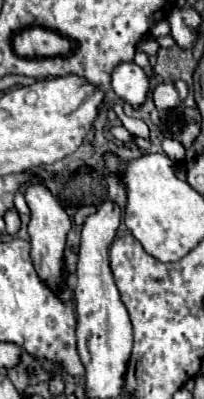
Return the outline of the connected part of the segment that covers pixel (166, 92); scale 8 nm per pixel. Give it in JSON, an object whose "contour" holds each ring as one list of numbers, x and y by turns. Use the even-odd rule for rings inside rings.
{"contour":[[183,80,165,82,153,90,153,100,159,110,169,110,183,104,185,96,187,96,187,84]]}

